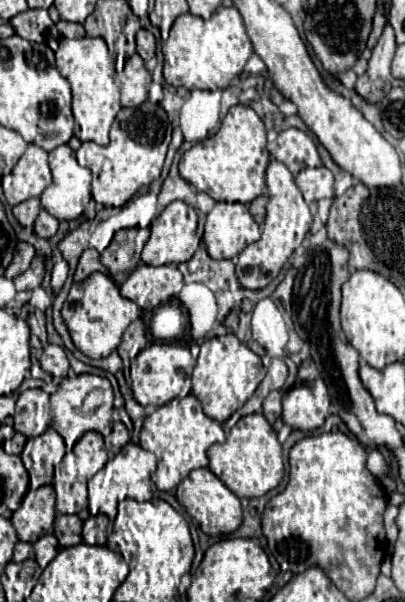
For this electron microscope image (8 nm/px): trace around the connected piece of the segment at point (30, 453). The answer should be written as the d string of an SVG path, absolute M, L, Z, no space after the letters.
M48 428L42 436L28 440L20 457L28 470L29 488L36 490L44 484L50 484L54 466L62 460L65 453L64 440L54 428Z

